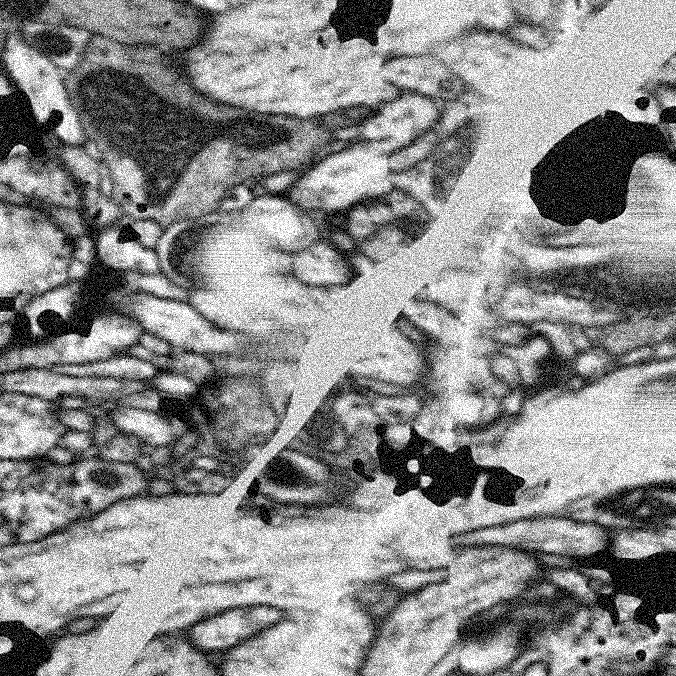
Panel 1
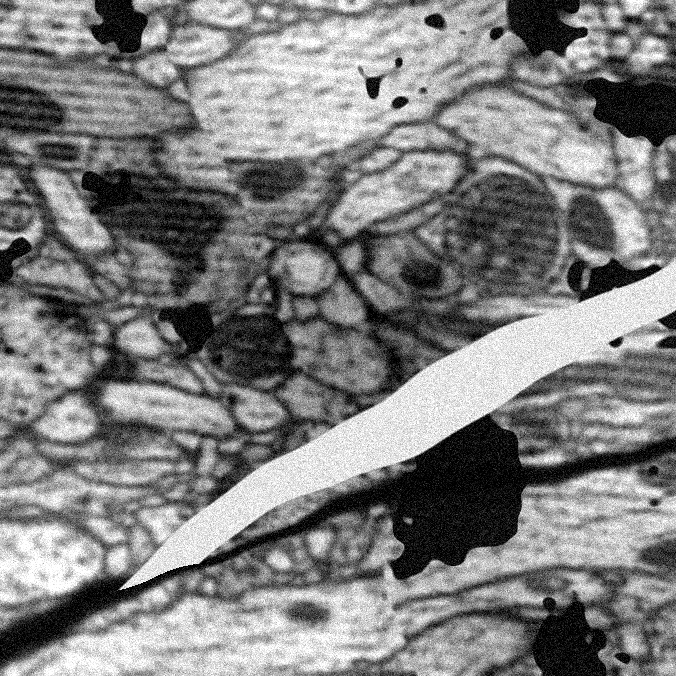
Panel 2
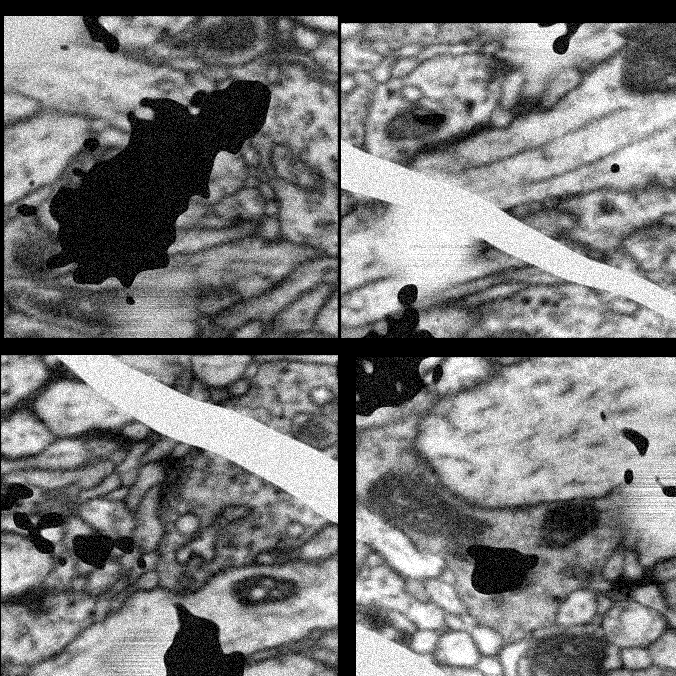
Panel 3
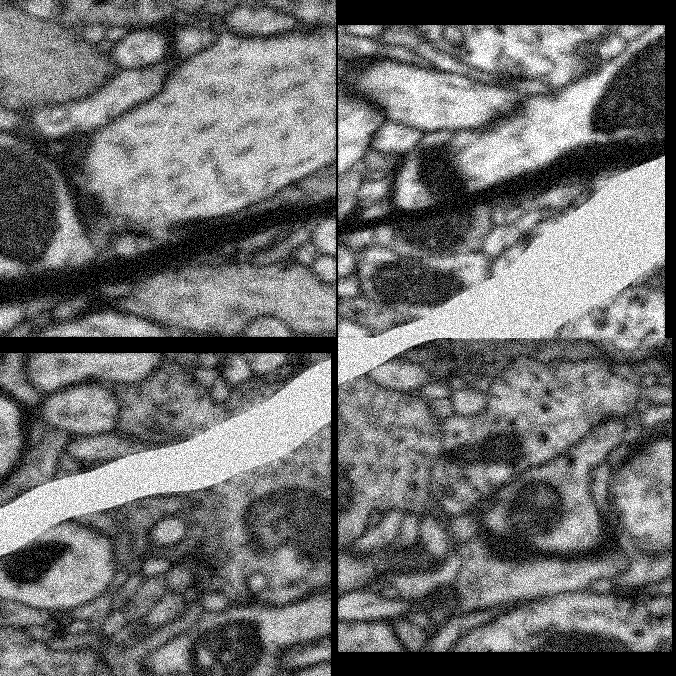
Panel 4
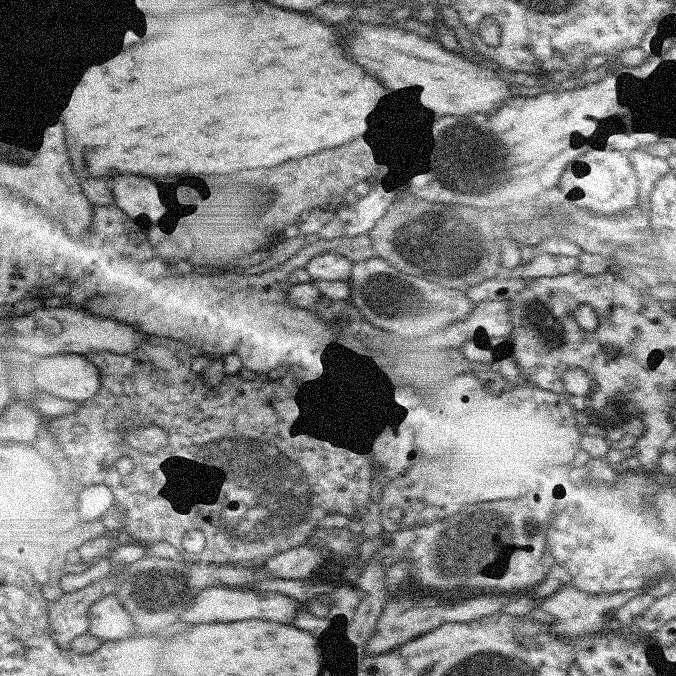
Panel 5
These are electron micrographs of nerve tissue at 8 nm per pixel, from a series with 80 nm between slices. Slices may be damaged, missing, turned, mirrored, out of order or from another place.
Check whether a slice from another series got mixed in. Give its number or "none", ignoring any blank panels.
none

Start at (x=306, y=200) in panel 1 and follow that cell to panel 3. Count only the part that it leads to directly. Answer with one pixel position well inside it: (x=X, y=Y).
(x=31, y=154)

